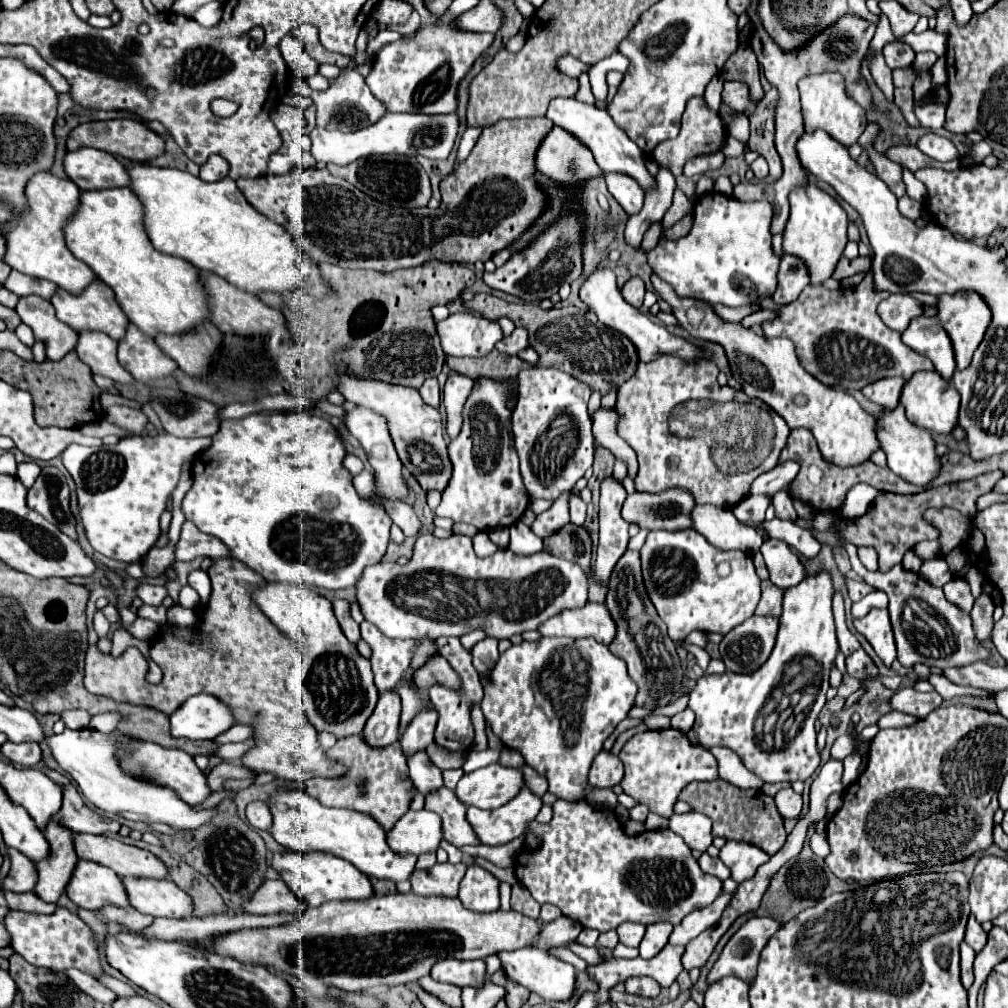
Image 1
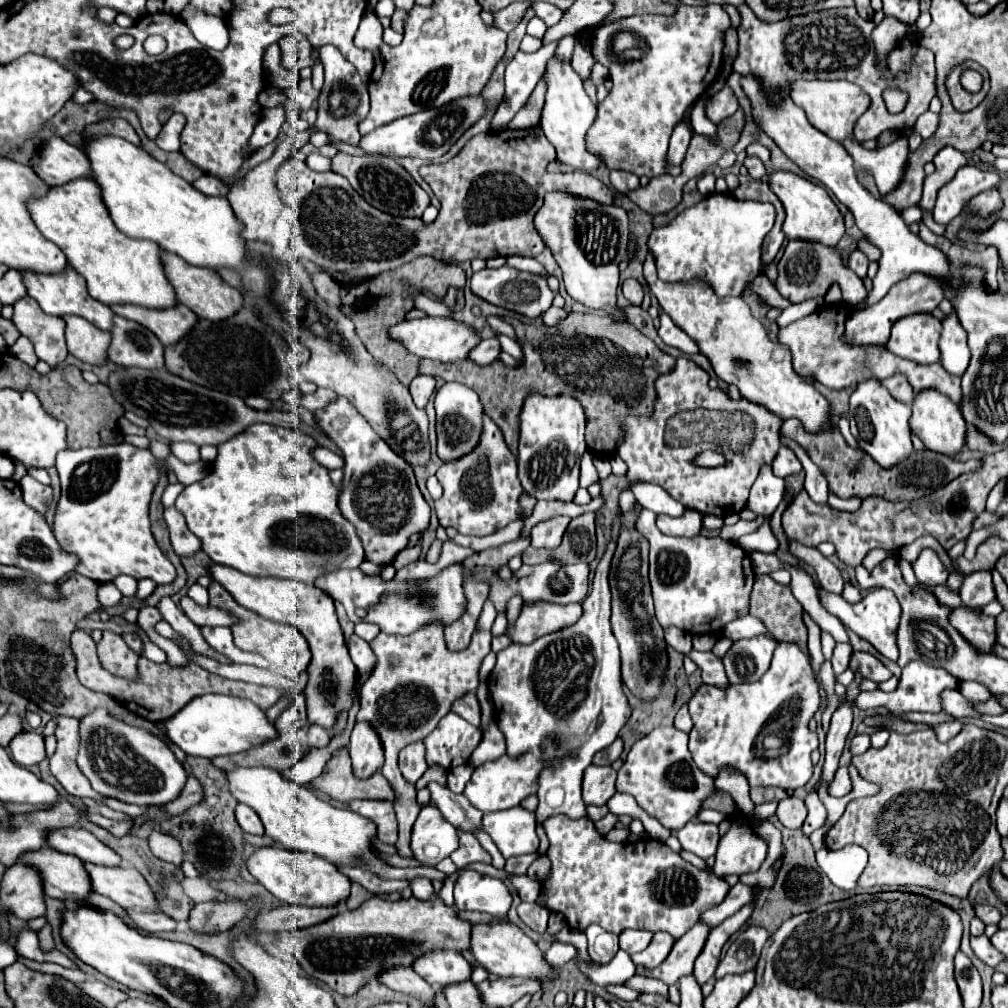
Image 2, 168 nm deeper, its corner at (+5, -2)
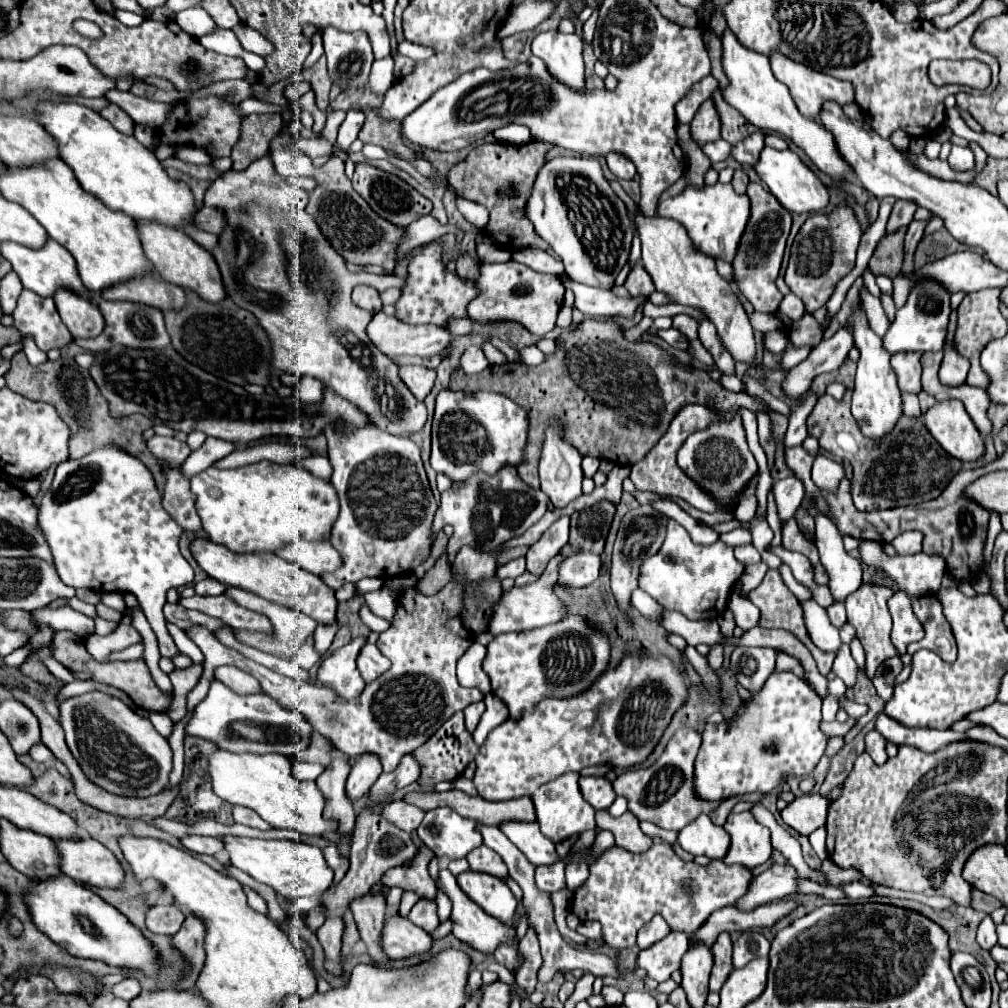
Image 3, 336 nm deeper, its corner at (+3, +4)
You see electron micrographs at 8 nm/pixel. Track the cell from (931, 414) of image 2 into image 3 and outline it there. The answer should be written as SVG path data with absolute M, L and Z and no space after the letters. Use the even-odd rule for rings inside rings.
M938 402L924 414L928 430L940 446L962 462L976 462L984 456L984 438L960 402Z

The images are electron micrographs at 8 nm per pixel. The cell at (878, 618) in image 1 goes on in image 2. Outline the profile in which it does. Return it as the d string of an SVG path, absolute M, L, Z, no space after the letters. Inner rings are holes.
M872 590L870 594L866 594L860 604L848 604L844 602L842 596L824 592L820 594L820 602L824 604L824 608L838 616L842 620L842 624L850 630L854 630L860 638L868 640L882 656L886 656L888 660L898 660L898 648L896 648L896 624L898 624L898 616L900 616L900 606L896 596L892 596L892 592L888 590Z

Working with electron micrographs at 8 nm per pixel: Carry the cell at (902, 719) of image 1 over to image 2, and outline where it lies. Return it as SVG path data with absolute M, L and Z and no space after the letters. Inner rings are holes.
M940 722L940 724L930 724L930 730L934 730L934 734L938 736L940 742L950 740L952 736L956 736L956 732L962 728L962 722Z

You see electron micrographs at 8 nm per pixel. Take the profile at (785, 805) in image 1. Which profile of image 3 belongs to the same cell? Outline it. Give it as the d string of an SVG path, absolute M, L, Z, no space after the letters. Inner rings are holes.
M804 794L788 804L780 814L782 820L802 836L810 836L816 828L826 824L828 800L820 794Z

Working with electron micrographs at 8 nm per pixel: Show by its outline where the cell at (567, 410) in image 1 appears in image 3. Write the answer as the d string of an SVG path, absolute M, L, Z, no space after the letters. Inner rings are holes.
M554 420L546 430L546 440L540 456L540 482L542 490L550 496L556 508L582 494L582 454L560 438L560 426Z

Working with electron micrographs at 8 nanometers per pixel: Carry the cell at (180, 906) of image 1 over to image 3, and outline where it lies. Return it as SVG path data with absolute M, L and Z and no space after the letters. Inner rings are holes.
M84 836L78 840L56 840L56 850L60 858L60 870L72 880L96 888L118 888L124 884L124 870L116 856L94 842L94 838Z

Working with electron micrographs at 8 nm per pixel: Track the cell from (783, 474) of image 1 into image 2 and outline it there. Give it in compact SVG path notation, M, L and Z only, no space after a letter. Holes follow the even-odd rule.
M782 446L772 464L772 472L776 472L776 476L780 476L780 478L786 478L786 476L798 474L800 470L802 470L802 464L796 458L796 454L788 446Z

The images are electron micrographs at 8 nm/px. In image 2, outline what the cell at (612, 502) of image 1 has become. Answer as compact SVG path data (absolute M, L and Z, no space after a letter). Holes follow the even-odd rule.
M616 514L612 520L612 530L610 530L610 542L606 544L606 550L598 562L598 568L592 578L592 588L586 600L582 602L584 606L584 616L572 624L568 630L574 634L560 634L552 632L546 634L532 644L510 644L506 650L498 652L498 662L488 678L488 690L492 696L494 704L494 714L500 732L506 738L508 746L508 756L518 756L526 752L542 752L542 744L552 738L560 748L562 756L560 758L548 758L544 760L544 766L538 776L538 810L536 818L538 822L546 820L548 816L554 814L566 814L570 818L580 818L586 816L586 804L582 800L582 774L586 766L592 762L592 756L598 750L608 748L622 726L630 718L630 704L622 688L622 674L620 674L620 650L616 644L616 638L612 636L610 630L610 588L608 588L608 570L610 570L610 560L616 550L618 534L622 528L622 516Z

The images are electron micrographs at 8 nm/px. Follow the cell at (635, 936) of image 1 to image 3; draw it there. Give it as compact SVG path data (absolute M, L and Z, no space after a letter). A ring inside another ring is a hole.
M654 916L652 922L646 924L646 926L638 932L638 946L640 946L640 948L648 948L648 946L652 946L654 942L662 940L664 936L668 936L670 930L672 930L672 928L668 926L668 922L666 922L662 916Z

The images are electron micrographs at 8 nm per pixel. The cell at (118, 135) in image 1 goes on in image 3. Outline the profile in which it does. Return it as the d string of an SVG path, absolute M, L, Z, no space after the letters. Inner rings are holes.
M110 102L108 106L104 106L100 110L100 116L106 118L118 132L122 132L122 134L134 134L134 120L122 108L118 108L116 104Z

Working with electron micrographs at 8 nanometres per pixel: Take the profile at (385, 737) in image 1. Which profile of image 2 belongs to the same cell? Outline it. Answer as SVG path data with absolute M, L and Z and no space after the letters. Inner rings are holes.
M358 722L354 726L348 750L356 776L372 776L372 772L376 772L384 762L382 740L376 728L372 728L368 722Z

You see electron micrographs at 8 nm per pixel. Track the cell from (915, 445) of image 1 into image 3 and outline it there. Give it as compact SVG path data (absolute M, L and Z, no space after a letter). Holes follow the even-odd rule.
M860 300L854 314L846 320L846 328L850 328L854 336L854 346L860 350L856 386L852 394L852 416L858 420L864 436L882 438L882 434L888 434L896 426L902 414L902 398L900 398L900 388L896 384L896 374L890 366L890 354L884 350L882 338L878 338L872 332Z

